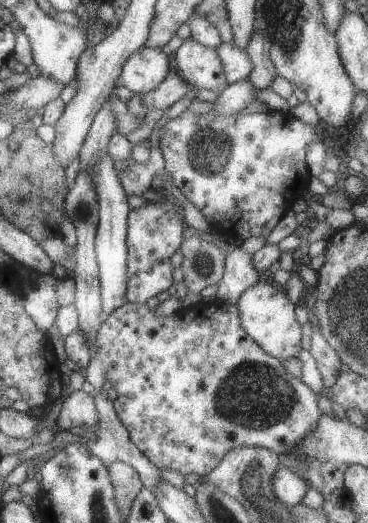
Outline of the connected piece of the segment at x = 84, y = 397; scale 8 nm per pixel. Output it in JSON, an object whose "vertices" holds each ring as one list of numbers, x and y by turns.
{"vertices":[[76,391,65,399,65,403,59,417,59,425,64,430,70,430,76,426,93,425,98,427,101,421,101,412,97,404,97,396,94,393]]}

